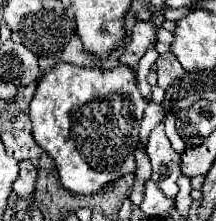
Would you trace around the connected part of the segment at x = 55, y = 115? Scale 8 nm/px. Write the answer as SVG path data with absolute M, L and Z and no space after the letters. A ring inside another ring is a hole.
M57 62L55 68L41 78L29 106L35 142L55 160L61 184L73 194L99 194L107 184L125 174L135 174L135 148L139 144L139 126L147 108L145 96L137 88L137 72L129 66L113 70L75 66Z

